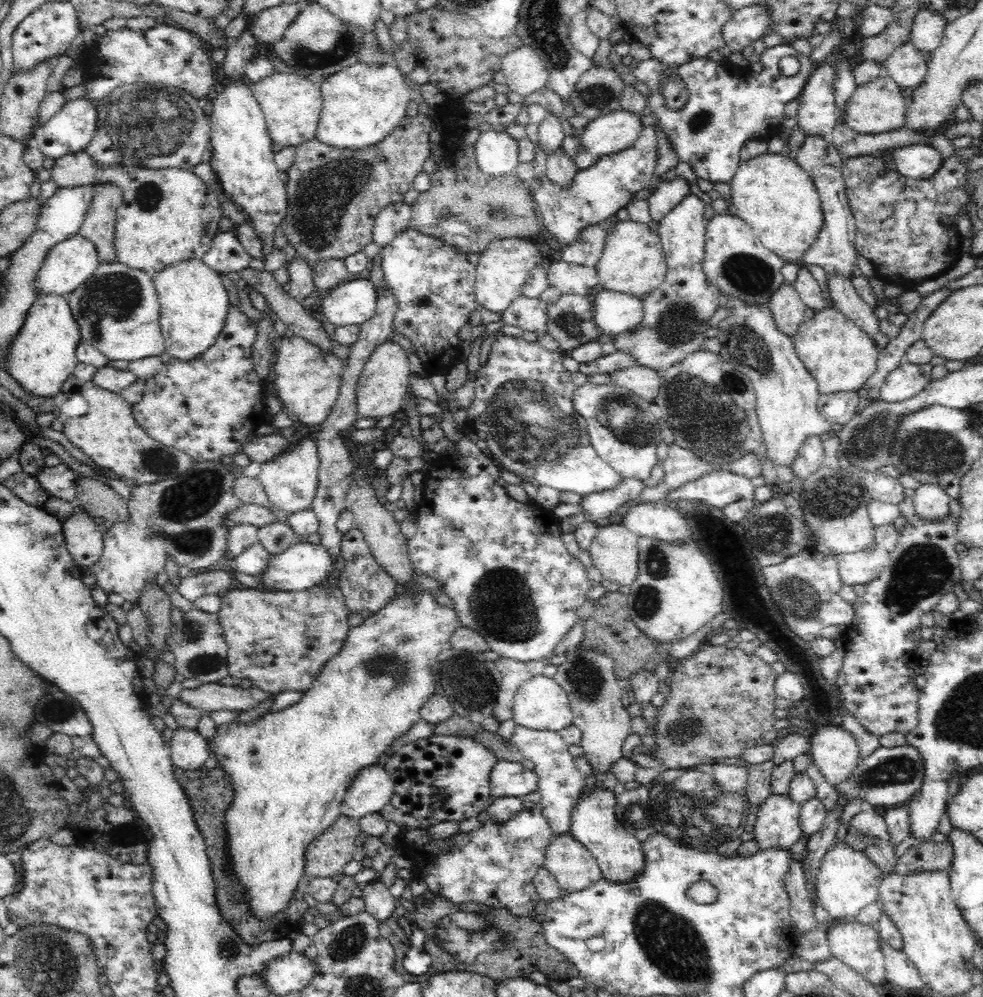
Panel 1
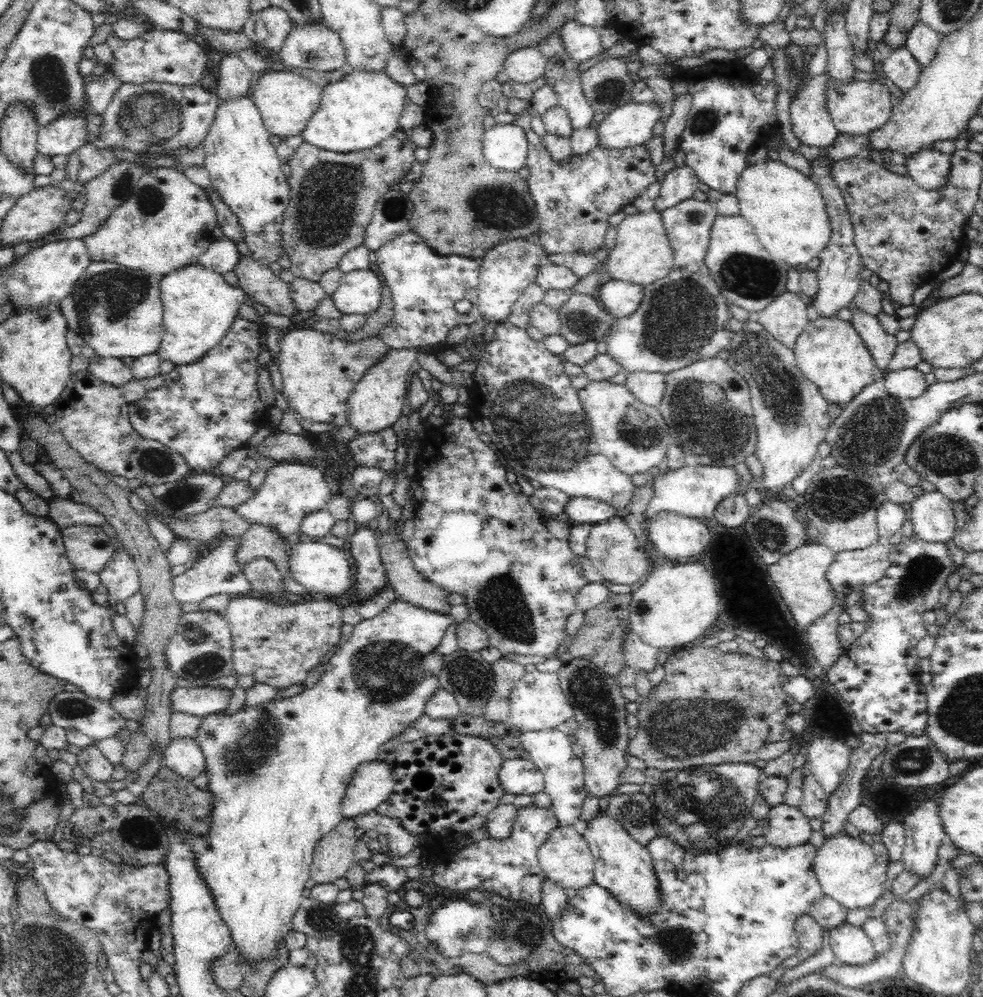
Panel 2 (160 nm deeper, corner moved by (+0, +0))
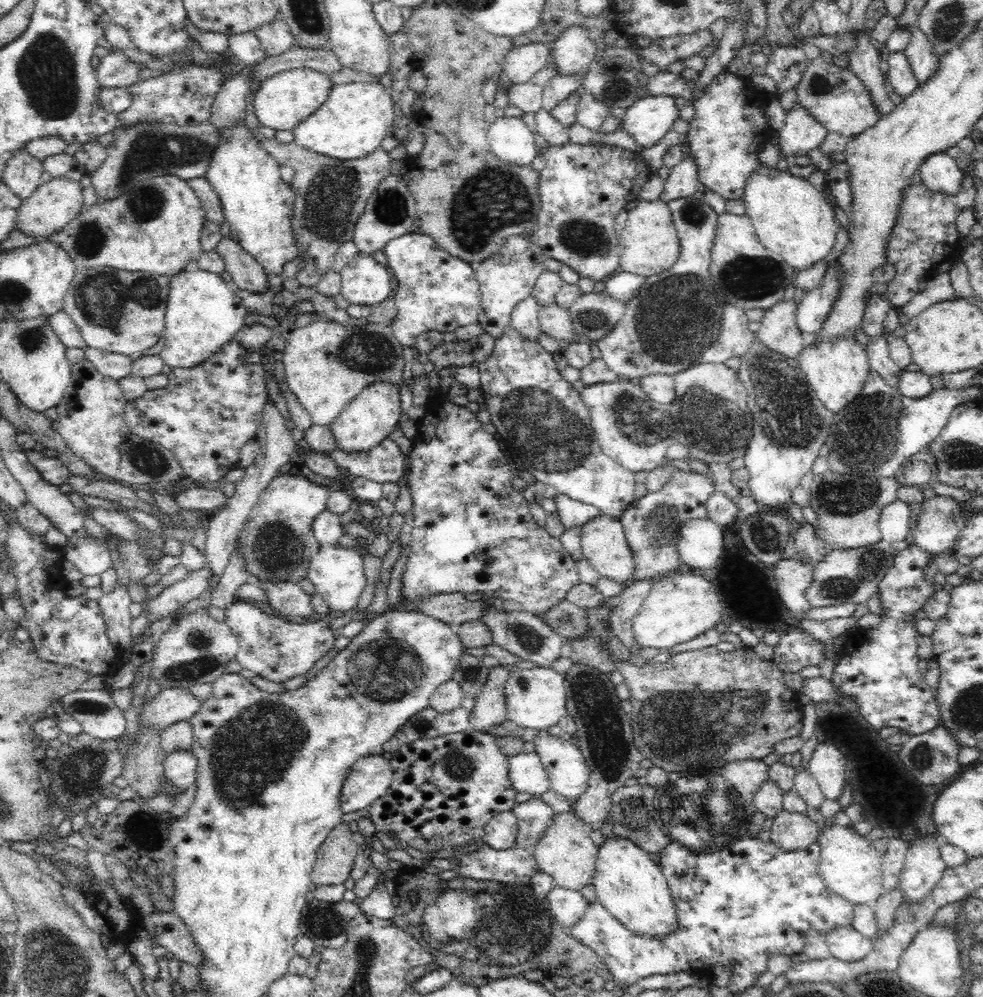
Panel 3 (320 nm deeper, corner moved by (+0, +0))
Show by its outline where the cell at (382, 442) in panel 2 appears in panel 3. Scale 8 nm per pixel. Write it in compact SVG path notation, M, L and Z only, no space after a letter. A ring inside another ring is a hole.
M436 390L435 394L428 400L427 413L423 418L418 421L419 434L413 440L412 452L410 455L402 454L402 450L389 438L386 438L381 444L366 452L354 452L348 454L344 451L337 449L328 455L334 460L339 467L348 470L351 475L356 477L363 477L364 479L372 480L384 485L386 482L397 483L400 478L406 478L410 494L413 500L413 531L411 537L411 553L406 562L406 568L402 576L401 592L404 595L403 600L416 602L422 598L428 598L432 594L450 594L450 593L464 593L470 592L483 592L485 608L480 616L480 620L486 624L486 627L492 632L492 642L502 648L508 650L516 656L520 656L522 660L530 660L539 667L550 667L554 660L560 658L560 649L567 641L564 637L560 636L551 626L548 626L542 619L543 612L549 608L555 607L556 604L561 603L566 599L566 593L573 589L579 583L579 574L577 571L577 561L570 557L570 554L562 547L558 539L552 538L550 534L542 527L538 526L536 521L532 519L530 513L530 504L522 495L522 492L514 490L511 480L514 477L515 469L507 461L507 456L500 447L496 434L490 434L484 430L484 424L481 424L476 417L466 408L466 406L458 406L453 400L447 398L445 390Z

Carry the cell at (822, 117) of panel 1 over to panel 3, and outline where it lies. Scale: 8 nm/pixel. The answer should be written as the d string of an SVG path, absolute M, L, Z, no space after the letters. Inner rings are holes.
M797 104L786 113L784 126L779 130L779 152L793 164L793 157L808 155L824 142L827 134L827 128Z

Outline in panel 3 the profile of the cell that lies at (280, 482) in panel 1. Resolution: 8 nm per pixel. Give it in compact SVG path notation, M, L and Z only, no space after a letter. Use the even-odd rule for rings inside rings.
M278 474L258 497L257 502L250 510L244 526L240 529L238 542L235 550L242 553L248 574L252 582L293 582L298 584L300 578L308 576L308 566L312 556L316 555L321 548L312 530L314 518L327 509L327 500L330 489L326 486L316 485L304 476L292 474Z

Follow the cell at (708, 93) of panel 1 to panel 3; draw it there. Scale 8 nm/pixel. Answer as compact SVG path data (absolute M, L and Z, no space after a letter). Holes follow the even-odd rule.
M726 74L706 87L706 92L694 100L695 116L689 122L686 140L698 165L700 182L708 190L718 192L726 201L740 200L748 176L761 165L759 152L774 132L764 114L771 97L769 92L755 90L749 78Z

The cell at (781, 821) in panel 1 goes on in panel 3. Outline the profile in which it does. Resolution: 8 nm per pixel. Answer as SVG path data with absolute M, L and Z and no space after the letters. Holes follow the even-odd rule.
M782 809L773 818L770 840L786 852L809 848L821 831L810 813L794 814Z

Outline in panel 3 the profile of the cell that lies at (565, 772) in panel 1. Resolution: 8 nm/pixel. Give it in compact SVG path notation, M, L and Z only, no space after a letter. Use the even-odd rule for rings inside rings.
M547 730L540 731L540 736L532 741L548 773L551 789L576 802L589 782L588 765L576 741L550 736Z

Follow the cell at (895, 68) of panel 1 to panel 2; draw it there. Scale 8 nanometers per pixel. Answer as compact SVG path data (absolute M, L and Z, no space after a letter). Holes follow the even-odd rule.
M905 47L893 49L892 54L883 62L884 76L902 90L908 92L921 76L922 67Z

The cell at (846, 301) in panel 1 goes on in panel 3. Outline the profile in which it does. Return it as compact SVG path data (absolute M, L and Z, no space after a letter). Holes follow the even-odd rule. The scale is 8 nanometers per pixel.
M883 335L872 337L865 349L871 370L876 371L888 386L897 391L901 368L890 358L888 343Z

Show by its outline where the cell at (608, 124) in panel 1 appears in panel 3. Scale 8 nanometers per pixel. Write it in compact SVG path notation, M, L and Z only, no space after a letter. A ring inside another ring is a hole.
M648 96L637 99L630 106L623 118L619 118L620 127L641 146L641 149L652 148L660 142L660 138L672 130L674 122L680 118L680 108L676 104L676 97Z

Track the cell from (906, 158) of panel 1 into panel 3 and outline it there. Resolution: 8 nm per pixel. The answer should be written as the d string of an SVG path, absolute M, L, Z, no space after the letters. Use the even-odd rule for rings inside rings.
M946 152L928 156L918 172L924 186L945 195L954 195L962 188L965 174L962 165Z

